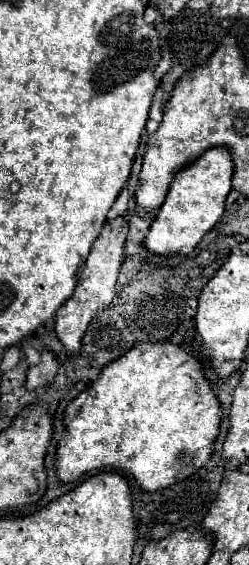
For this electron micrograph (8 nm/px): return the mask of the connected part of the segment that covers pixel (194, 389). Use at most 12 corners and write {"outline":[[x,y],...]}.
{"outline":[[136,344],[68,404],[56,476],[148,494],[210,460],[190,346]]}

